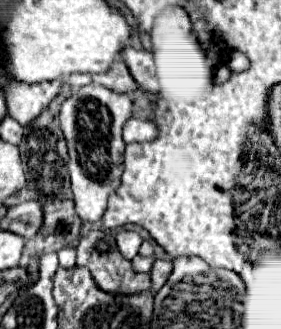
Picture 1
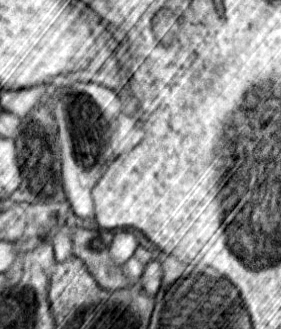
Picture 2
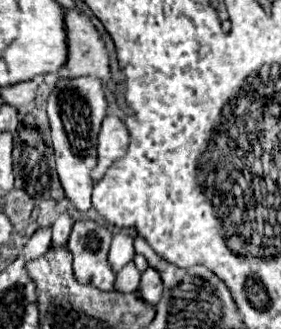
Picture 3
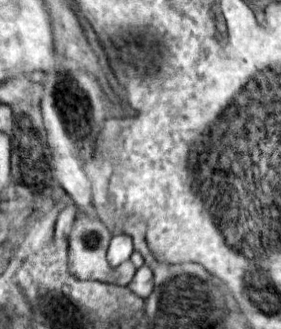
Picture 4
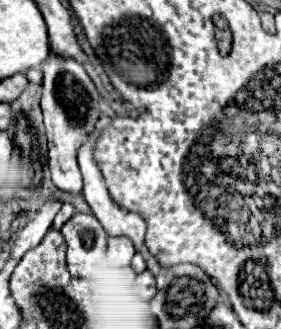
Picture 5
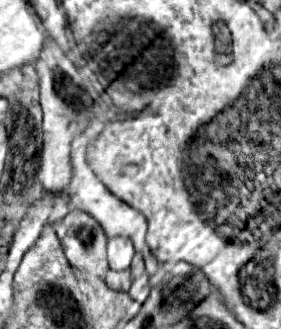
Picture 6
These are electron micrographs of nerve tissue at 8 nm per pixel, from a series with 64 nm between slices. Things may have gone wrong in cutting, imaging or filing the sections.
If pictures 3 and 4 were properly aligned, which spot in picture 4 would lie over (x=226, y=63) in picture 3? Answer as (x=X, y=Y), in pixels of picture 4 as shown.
(x=224, y=68)

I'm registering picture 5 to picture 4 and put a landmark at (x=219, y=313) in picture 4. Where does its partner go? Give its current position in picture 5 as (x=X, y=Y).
(x=217, y=312)

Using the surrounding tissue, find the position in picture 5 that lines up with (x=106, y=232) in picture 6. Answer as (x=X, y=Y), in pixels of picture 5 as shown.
(x=107, y=235)

